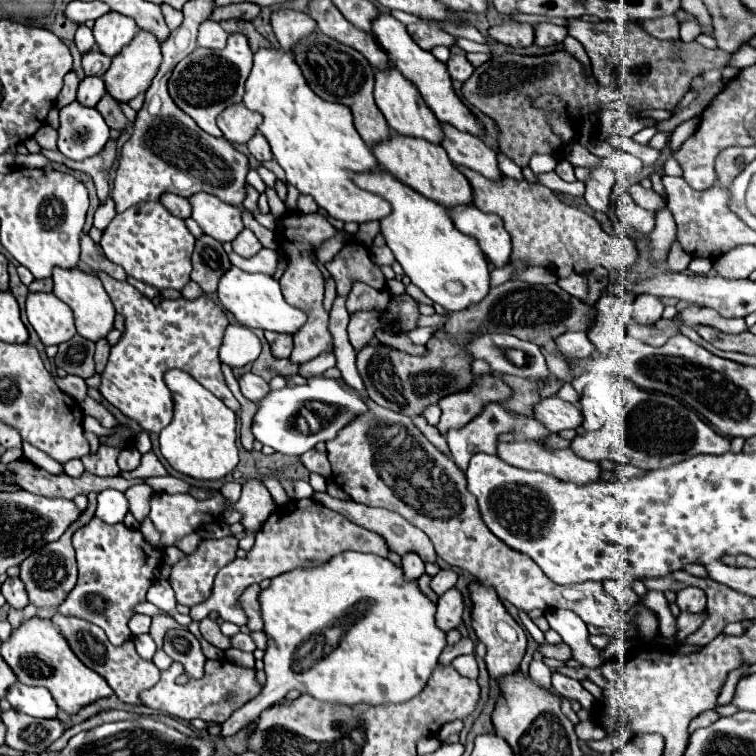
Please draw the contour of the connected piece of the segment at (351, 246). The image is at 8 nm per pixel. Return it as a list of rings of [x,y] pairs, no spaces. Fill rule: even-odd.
[[[347,242],[325,268],[337,284],[337,296],[347,296],[355,280],[361,280],[377,290],[385,288],[385,278],[379,266],[373,264],[369,250],[359,242]]]

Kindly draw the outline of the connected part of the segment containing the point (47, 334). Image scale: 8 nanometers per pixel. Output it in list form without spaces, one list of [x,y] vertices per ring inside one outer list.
[[[29,292],[27,296],[27,320],[39,334],[45,346],[61,344],[75,336],[73,312],[61,300],[47,292]]]

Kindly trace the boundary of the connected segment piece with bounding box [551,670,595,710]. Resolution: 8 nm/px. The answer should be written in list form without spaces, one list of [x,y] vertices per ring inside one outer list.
[[[553,670],[551,682],[553,682],[553,688],[555,688],[561,696],[565,696],[565,698],[569,698],[569,700],[581,702],[581,706],[583,706],[585,710],[593,710],[595,698],[593,698],[577,680],[573,680],[573,678],[569,678],[569,676]]]

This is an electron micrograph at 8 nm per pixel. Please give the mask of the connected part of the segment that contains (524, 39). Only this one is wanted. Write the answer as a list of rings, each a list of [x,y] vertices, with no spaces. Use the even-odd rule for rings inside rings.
[[[507,22],[501,26],[489,28],[489,38],[501,42],[505,46],[531,46],[533,44],[533,28],[531,24],[517,24]]]

